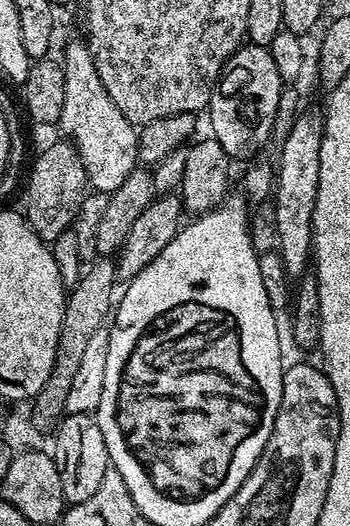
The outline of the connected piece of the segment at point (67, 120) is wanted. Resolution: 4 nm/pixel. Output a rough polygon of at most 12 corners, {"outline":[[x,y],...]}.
{"outline":[[87,40],[70,42],[58,129],[89,186],[138,168],[138,129],[100,86]]}

